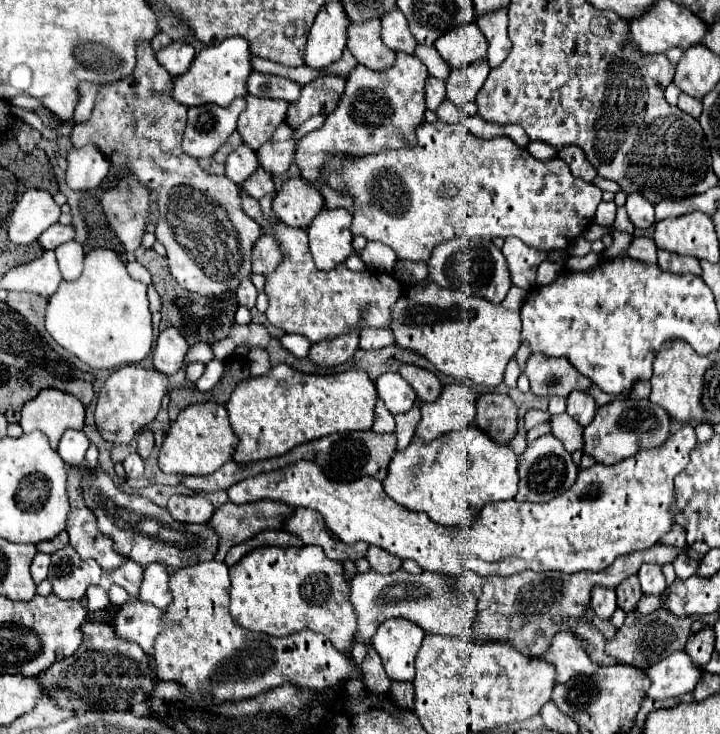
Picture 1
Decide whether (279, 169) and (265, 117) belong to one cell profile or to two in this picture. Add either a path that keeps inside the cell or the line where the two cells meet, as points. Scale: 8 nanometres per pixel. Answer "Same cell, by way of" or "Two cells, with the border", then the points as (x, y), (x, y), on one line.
Two cells, with the border (256, 152), (261, 145), (264, 145), (271, 139), (275, 129), (285, 122)

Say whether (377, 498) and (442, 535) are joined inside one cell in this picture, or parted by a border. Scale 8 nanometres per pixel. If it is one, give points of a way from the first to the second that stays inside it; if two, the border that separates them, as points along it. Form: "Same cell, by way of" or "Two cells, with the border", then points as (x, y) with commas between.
Same cell, by way of (404, 526)

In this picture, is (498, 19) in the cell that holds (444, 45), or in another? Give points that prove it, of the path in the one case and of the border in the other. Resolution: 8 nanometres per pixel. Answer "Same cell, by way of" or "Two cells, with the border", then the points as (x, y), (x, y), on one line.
Two cells, with the border (475, 20), (475, 23), (477, 23), (477, 27), (481, 30), (481, 33), (483, 33), (488, 43), (487, 58)

